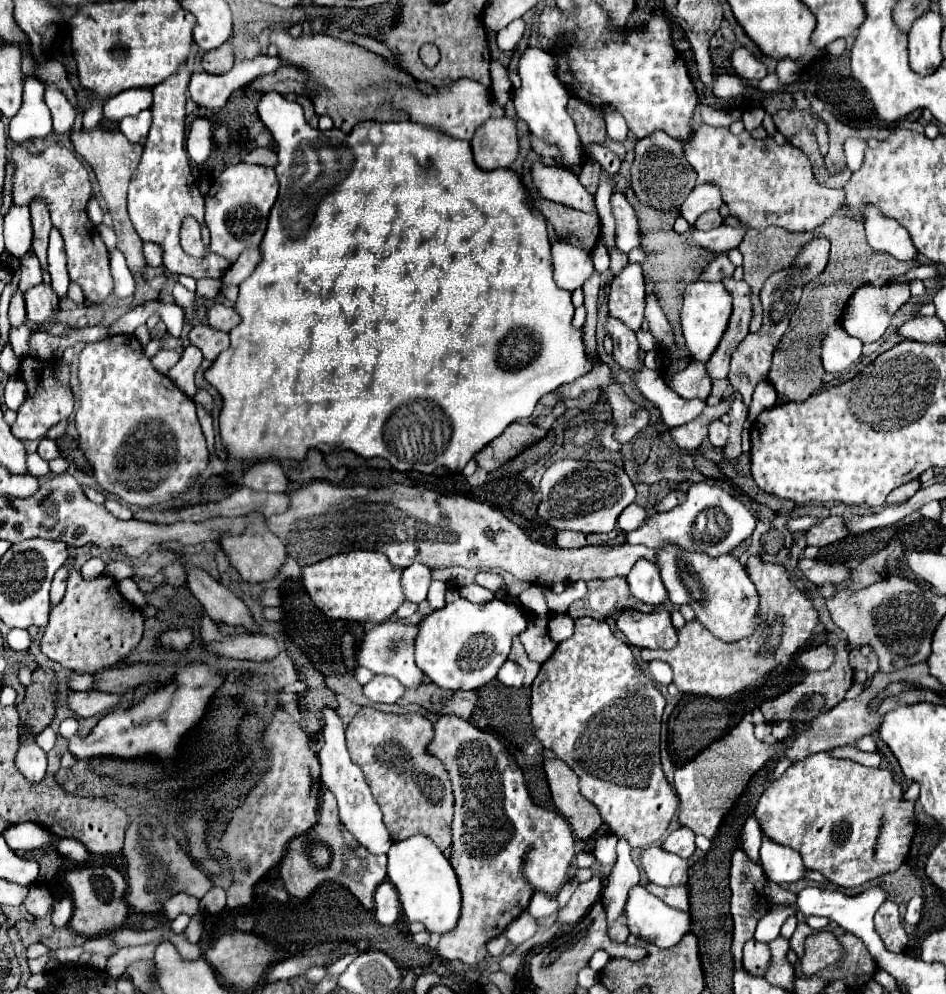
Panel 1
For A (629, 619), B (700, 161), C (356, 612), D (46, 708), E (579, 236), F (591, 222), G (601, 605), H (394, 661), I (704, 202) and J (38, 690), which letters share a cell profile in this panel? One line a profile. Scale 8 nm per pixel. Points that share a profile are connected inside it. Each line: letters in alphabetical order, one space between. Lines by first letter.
A
B
C
D J
E F
G
H
I

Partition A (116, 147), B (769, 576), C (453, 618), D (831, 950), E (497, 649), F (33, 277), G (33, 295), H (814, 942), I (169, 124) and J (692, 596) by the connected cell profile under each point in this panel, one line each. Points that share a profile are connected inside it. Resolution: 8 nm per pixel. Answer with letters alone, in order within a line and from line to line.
A
B
C E
D H
F
G
I
J

